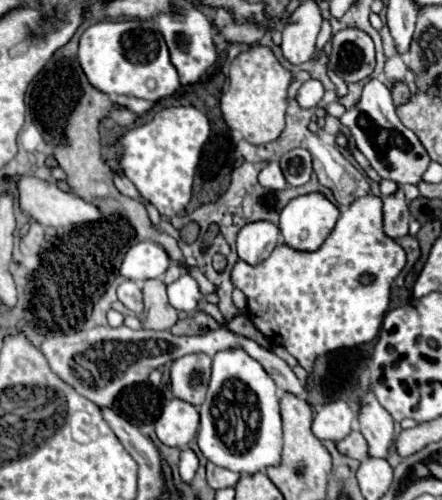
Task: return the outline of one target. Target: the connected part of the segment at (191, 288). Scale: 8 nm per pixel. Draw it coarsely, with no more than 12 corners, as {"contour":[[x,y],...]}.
{"contour":[[180,275],[168,285],[168,301],[178,311],[196,311],[202,299],[196,279]]}

